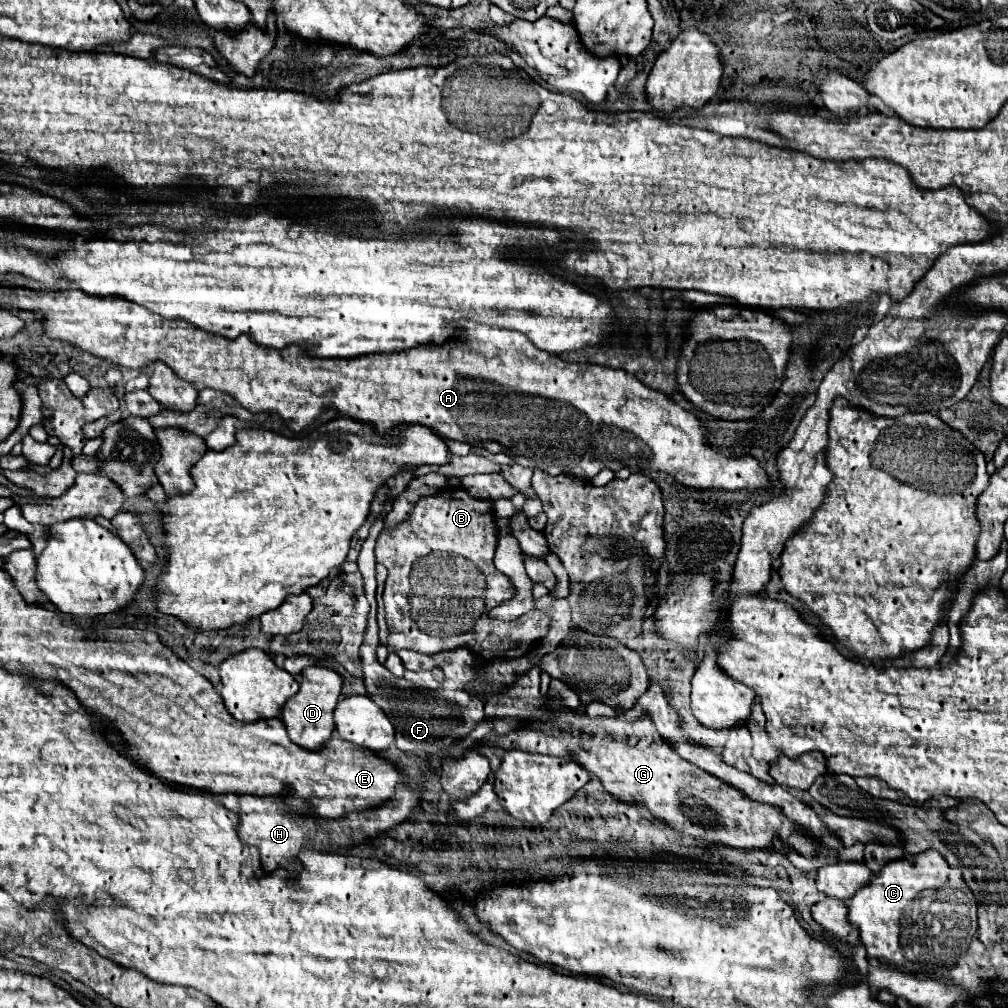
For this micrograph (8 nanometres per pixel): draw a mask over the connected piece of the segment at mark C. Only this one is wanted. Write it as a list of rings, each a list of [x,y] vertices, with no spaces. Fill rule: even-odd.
[[[926,850],[920,854],[906,854],[898,860],[888,862],[878,874],[872,876],[870,884],[866,884],[866,888],[862,888],[862,892],[856,892],[854,898],[848,904],[848,918],[850,924],[854,924],[860,930],[860,940],[866,946],[868,958],[884,958],[888,960],[888,964],[902,968],[906,972],[920,972],[922,964],[936,964],[936,966],[952,966],[956,964],[956,960],[968,950],[970,940],[974,938],[976,930],[978,930],[978,922],[976,922],[976,900],[972,890],[966,886],[962,872],[950,868],[950,864],[946,862],[946,858],[936,852],[936,850]],[[940,898],[948,898],[948,908],[950,908],[950,926],[934,926],[934,920],[946,920],[944,918],[944,902],[940,902]]]

